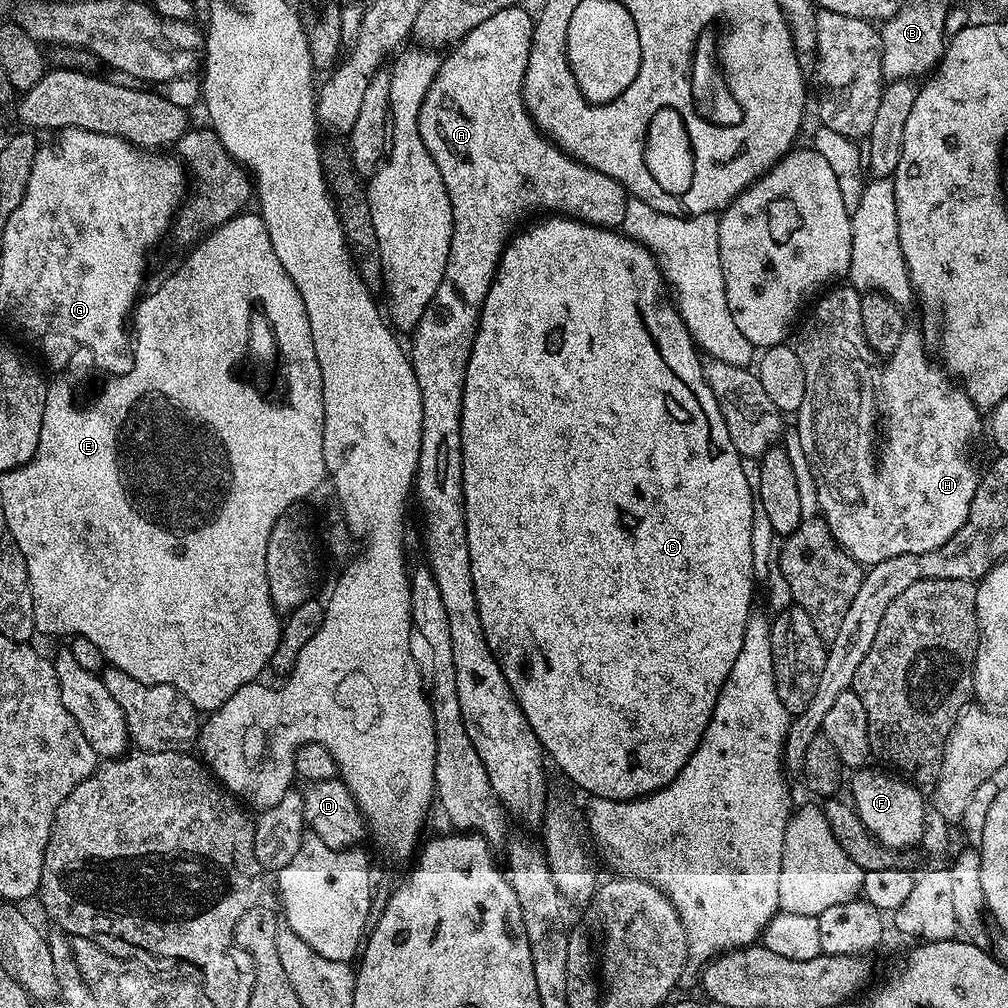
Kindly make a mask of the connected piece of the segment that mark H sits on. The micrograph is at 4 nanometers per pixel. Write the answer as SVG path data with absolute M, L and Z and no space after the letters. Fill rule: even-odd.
M845 287L846 289L835 288L828 290L833 290L833 292L825 291L815 301L815 304L817 303L816 309L812 313L809 311L807 313L807 316L809 315L808 321L806 321L806 316L803 323L799 325L799 328L801 327L800 341L795 341L794 344L798 358L802 362L802 370L806 374L806 394L804 395L800 411L795 413L794 416L794 420L796 420L796 436L800 439L801 450L804 451L801 452L803 459L808 461L818 485L816 503L819 511L821 513L824 511L822 519L829 530L832 531L832 537L861 566L871 566L885 562L888 558L895 558L899 555L926 554L928 551L934 551L936 548L942 547L948 540L954 538L971 512L971 502L976 496L976 488L980 484L981 477L981 473L979 471L976 472L975 462L972 461L972 443L979 438L980 432L982 436L986 428L982 416L980 420L981 409L973 397L971 400L955 384L957 381L943 367L935 366L936 368L932 368L931 362L928 361L928 352L924 349L923 338L918 333L912 332L912 330L905 331L904 335L900 337L898 350L894 350L891 356L880 362L884 364L876 364L877 357L866 351L866 340L864 344L866 329L863 322L860 321L859 299L848 300L849 289L847 287ZM879 420L884 423L884 453L880 456L880 464L876 464L876 423Z

